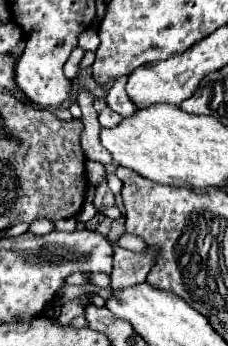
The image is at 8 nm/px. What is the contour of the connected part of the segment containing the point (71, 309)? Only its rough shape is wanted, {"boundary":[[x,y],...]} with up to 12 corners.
{"boundary":[[88,295],[64,303],[58,315],[60,325],[70,325],[82,315]]}

